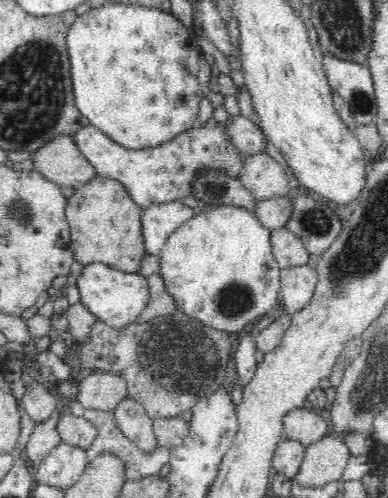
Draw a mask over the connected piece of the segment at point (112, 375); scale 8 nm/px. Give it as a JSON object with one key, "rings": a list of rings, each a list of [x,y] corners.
{"rings":[[[93,372],[80,380],[79,392],[76,401],[86,409],[89,407],[114,411],[116,406],[125,398],[128,398],[128,384],[121,375],[115,372]]]}

